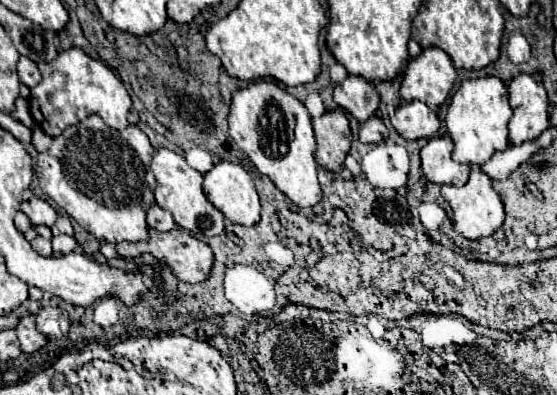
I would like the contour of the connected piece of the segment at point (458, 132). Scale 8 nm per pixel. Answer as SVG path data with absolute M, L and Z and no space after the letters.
M498 76L464 80L456 94L452 96L446 126L448 136L454 140L452 158L460 164L480 166L488 162L496 152L508 148L508 120L512 118L512 108L508 102L508 88Z

